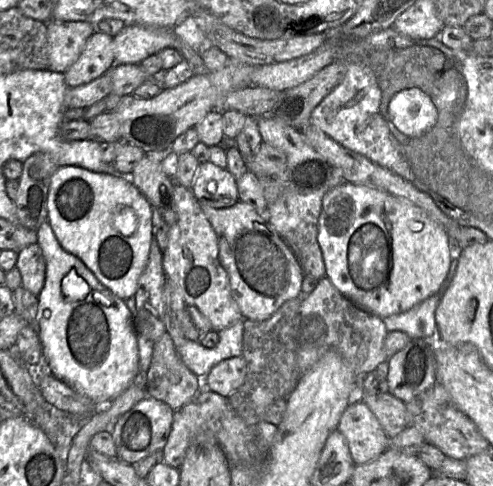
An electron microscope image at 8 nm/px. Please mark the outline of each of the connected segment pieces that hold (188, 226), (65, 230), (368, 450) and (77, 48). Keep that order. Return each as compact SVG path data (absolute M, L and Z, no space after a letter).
M175 184L174 198L177 221L168 228L168 245L163 251L165 275L177 285L185 304L197 308L219 332L244 319L231 295L228 274L219 261L216 233L191 188Z
M66 165L53 174L48 191L49 222L61 247L78 257L116 296L135 296L152 242L152 205L128 176Z
M362 401L351 402L347 406L337 430L344 436L355 465L374 460L389 447L390 438Z
M87 21L48 22L48 69L64 73L78 59L95 31L95 25Z

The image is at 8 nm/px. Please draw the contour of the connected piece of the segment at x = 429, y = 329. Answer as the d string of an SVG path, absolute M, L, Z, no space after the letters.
M444 282L436 294L411 309L382 318L387 331L404 332L410 339L435 339L437 333L435 310L448 286L449 282Z

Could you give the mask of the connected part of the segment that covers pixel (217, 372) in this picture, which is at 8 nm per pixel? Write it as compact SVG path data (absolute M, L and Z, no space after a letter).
M241 356L228 358L215 365L203 381L203 387L229 397L245 381L247 365Z

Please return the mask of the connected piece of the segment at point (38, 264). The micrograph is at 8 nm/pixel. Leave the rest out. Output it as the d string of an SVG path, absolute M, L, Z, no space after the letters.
M33 243L18 252L16 267L22 278L22 286L38 296L46 273L46 262L38 243Z

